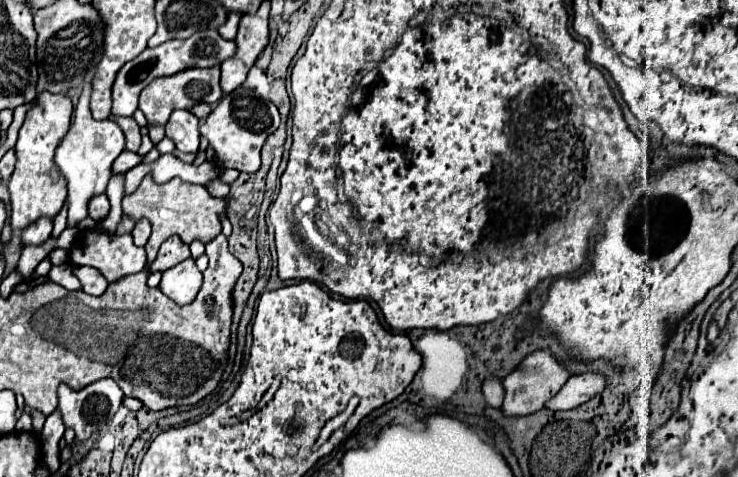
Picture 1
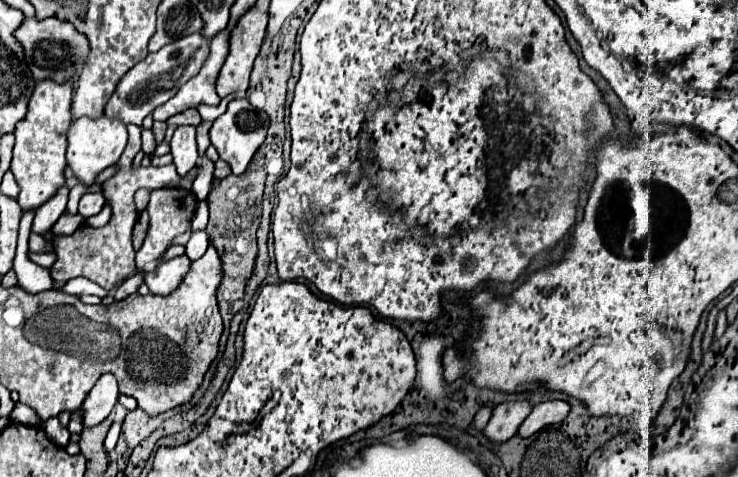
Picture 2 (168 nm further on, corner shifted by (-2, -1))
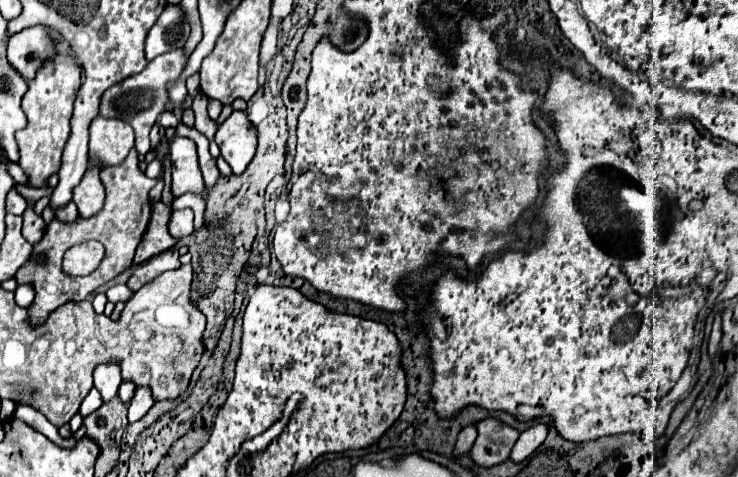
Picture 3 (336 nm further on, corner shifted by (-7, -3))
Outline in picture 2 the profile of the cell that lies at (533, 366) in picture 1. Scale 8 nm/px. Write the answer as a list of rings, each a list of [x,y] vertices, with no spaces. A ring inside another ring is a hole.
[[[529,399],[523,401],[503,401],[493,409],[493,417],[487,423],[487,427],[483,429],[483,433],[491,439],[491,441],[507,441],[509,437],[513,437],[519,429],[519,425],[525,421],[525,417],[531,413],[533,403]]]

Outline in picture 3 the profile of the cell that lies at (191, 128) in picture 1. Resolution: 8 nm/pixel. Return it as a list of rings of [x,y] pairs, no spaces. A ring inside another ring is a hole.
[[[174,137],[170,141],[170,161],[172,161],[172,185],[170,191],[180,197],[186,191],[204,193],[206,185],[198,167],[196,143],[186,137]]]

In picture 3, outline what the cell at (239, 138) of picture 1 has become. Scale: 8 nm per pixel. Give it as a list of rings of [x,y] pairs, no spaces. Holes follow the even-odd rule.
[[[232,111],[232,115],[218,127],[216,143],[224,161],[232,167],[232,173],[240,175],[256,153],[256,129],[246,113]]]

